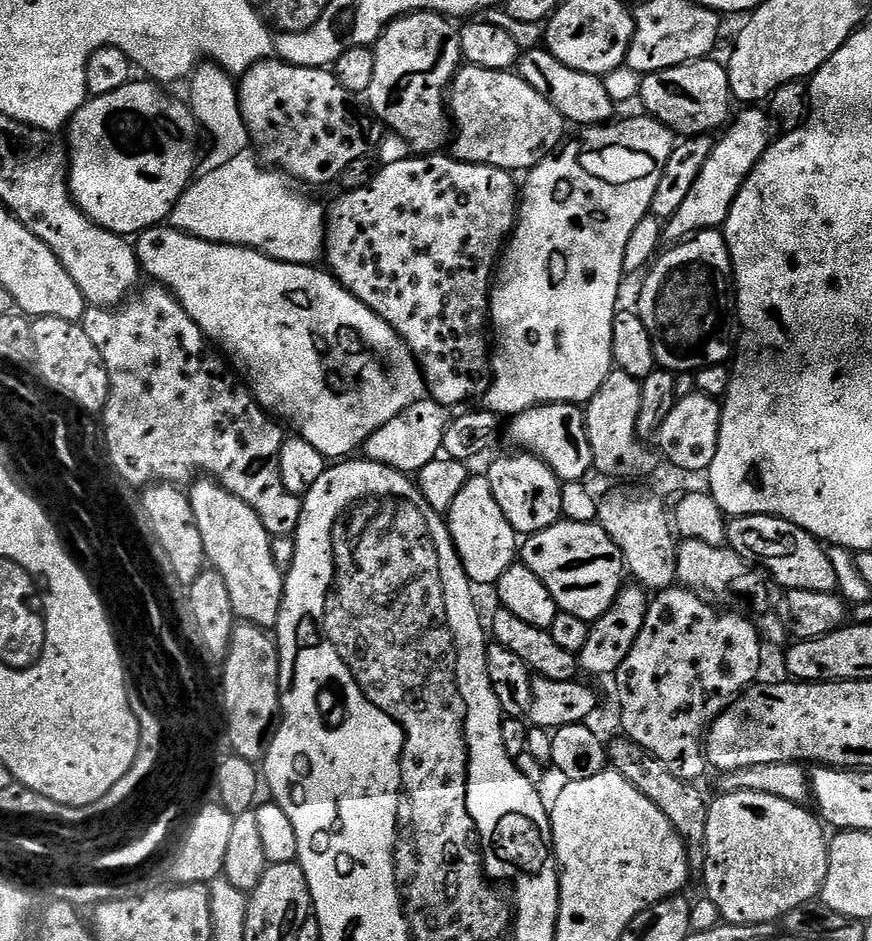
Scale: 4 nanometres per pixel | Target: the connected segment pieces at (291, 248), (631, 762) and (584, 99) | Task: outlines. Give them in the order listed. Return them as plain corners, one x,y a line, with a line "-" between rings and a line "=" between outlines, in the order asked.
245,150
238,154
238,158
230,158
226,166
218,166
214,174
193,179
182,198
178,198
172,208
171,227
187,236
196,236
215,244
241,244
243,248
254,248
257,252
263,252
264,255
287,264
315,265
316,259
321,259
324,250
326,208
307,200
288,183
290,180
285,173
265,166
251,151
=
623,734
617,736
617,740
609,739
606,744
611,767
618,774
622,774
626,782
638,786
638,790
642,790
642,794
646,794
646,798
650,798
650,802
654,802
654,806
658,806
658,810
662,810
662,814
670,818
674,830
678,830
678,834
688,847
689,869
696,874
703,873
709,801
704,800
703,794
696,789
699,787
693,781
676,777
663,762
658,762
658,758
654,758
654,754
650,754
650,750
642,750
638,742
629,740
=
547,47
527,49
518,61
518,74
526,83
534,86
534,90
538,90
538,94
542,94
542,98
546,98
546,102
550,102
550,106
554,106
554,110
558,110
569,125
607,124
613,119
614,105
603,79
558,62

